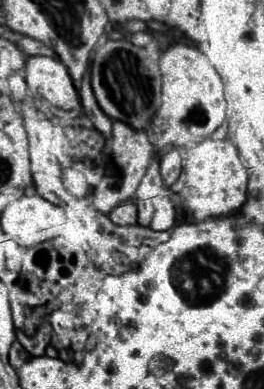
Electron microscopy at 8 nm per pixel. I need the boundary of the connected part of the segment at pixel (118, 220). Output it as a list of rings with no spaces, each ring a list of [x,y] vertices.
[[[124,201],[124,203],[116,205],[108,217],[116,225],[134,225],[138,219],[138,211],[136,211],[136,205],[132,201]]]

